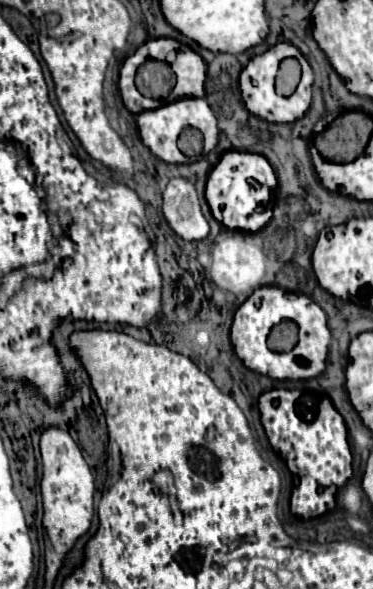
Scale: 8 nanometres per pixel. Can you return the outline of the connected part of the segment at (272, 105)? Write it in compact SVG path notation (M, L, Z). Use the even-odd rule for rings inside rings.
M281 42L281 44L275 44L270 47L265 54L261 56L255 56L251 58L251 62L243 68L241 76L239 76L239 88L241 88L241 94L243 94L243 102L247 106L247 110L261 118L267 120L267 122L275 122L275 124L293 124L295 120L299 120L307 108L311 106L311 84L313 84L313 72L311 72L311 66L306 57L289 42ZM293 57L298 60L303 68L303 74L298 84L297 90L289 96L289 98L283 98L283 96L277 96L275 92L275 72L279 67L279 62L283 58Z

